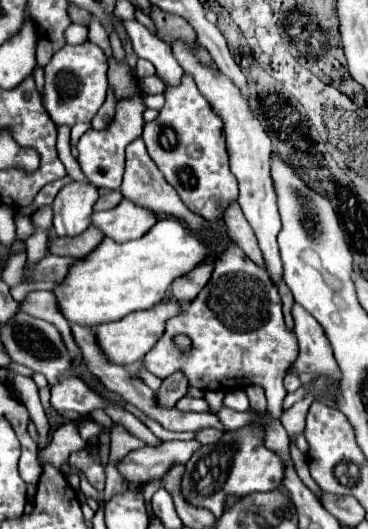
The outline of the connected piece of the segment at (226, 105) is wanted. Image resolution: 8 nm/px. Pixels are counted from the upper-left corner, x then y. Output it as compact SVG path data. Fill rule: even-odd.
M173 40L171 48L173 48L173 56L177 58L179 66L193 76L193 80L199 86L199 92L207 98L211 108L215 108L215 114L219 114L219 118L225 124L231 172L239 180L237 202L239 202L247 222L251 224L251 228L253 228L253 232L259 240L259 248L263 252L269 278L275 284L279 284L283 280L283 264L281 264L279 246L277 246L277 234L281 230L281 218L279 218L279 210L277 210L277 196L275 196L275 190L273 190L273 180L271 180L271 174L269 174L269 170L271 170L271 138L263 130L261 122L251 114L249 104L243 98L241 90L221 70L217 70L215 66L207 66L207 64L199 62L199 58L193 54L193 46L187 44L187 42Z

